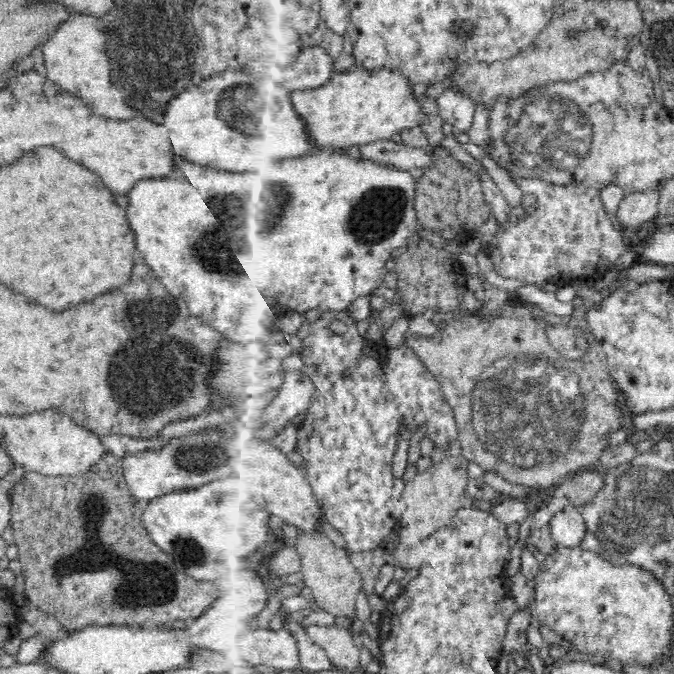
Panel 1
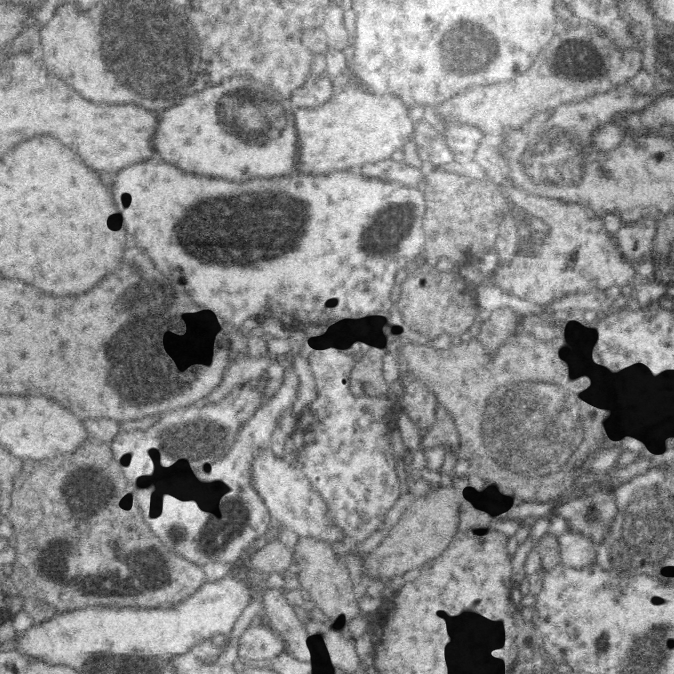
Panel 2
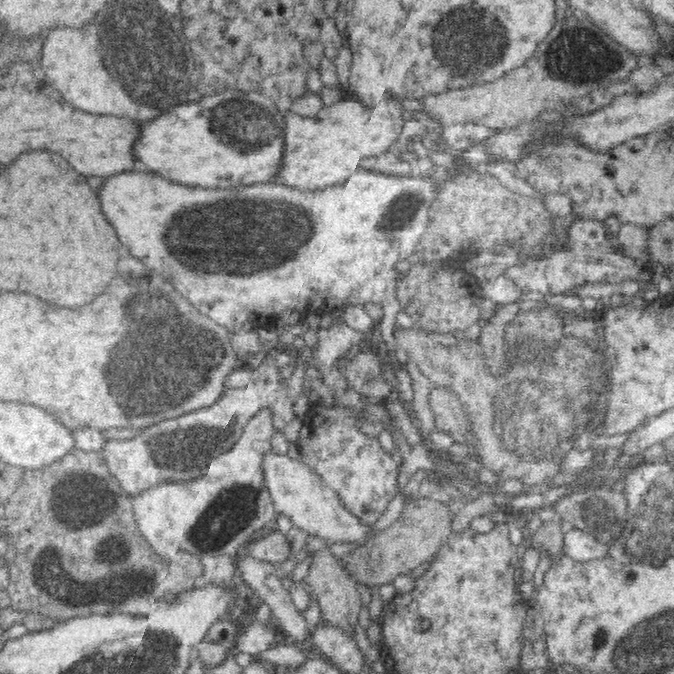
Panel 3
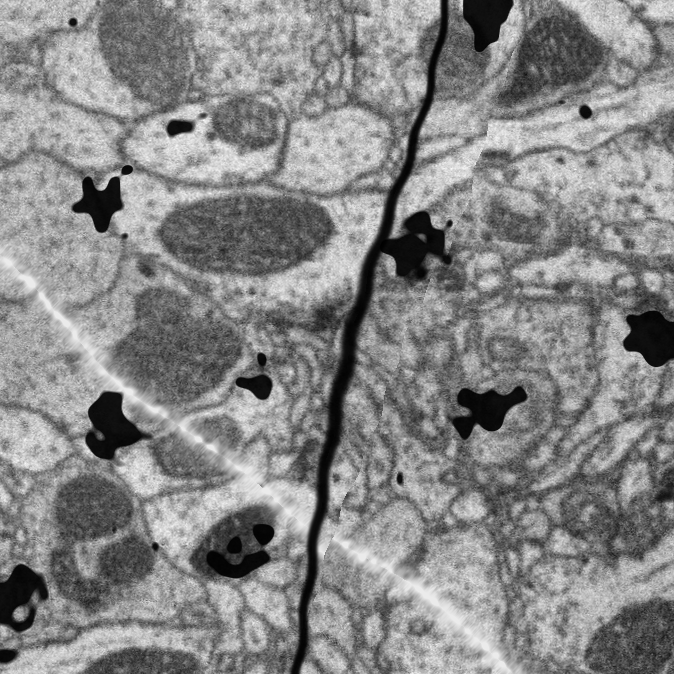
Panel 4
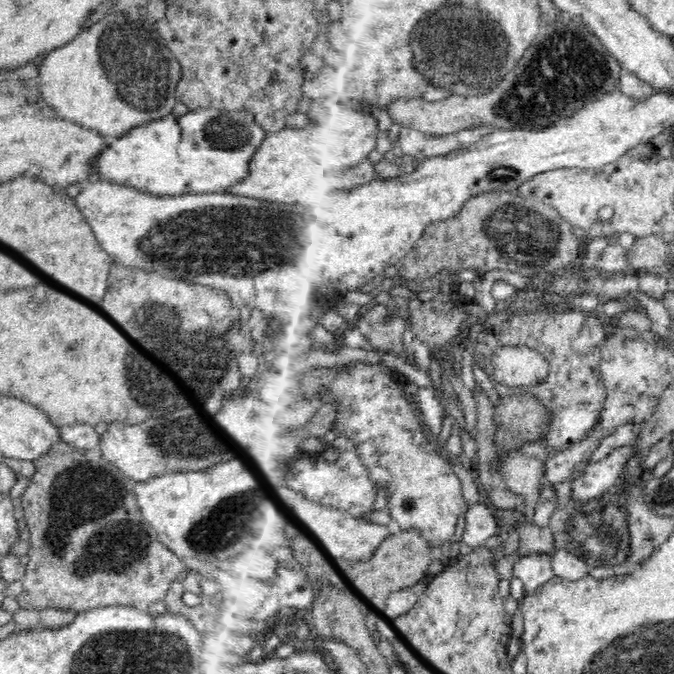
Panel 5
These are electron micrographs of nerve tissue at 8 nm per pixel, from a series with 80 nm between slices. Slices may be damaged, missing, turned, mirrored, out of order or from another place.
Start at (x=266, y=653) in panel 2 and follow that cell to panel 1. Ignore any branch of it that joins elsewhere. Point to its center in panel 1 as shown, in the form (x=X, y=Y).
(x=279, y=650)

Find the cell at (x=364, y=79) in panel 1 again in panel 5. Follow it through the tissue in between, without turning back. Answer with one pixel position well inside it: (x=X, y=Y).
(x=299, y=167)

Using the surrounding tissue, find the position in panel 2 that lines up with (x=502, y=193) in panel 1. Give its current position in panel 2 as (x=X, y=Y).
(x=508, y=210)

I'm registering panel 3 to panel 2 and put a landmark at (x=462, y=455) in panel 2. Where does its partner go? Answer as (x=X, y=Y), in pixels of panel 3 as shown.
(x=465, y=446)

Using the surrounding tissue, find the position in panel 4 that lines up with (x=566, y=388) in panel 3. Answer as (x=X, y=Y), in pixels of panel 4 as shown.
(x=551, y=382)

